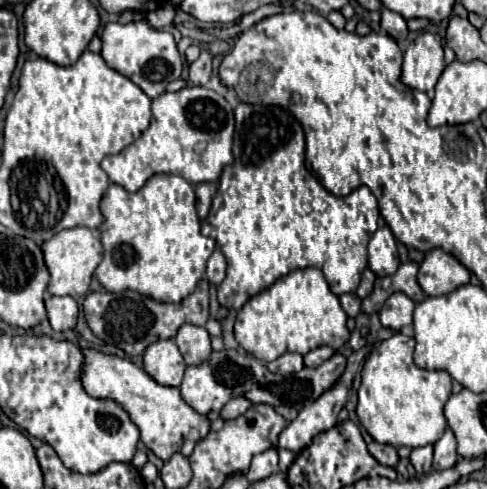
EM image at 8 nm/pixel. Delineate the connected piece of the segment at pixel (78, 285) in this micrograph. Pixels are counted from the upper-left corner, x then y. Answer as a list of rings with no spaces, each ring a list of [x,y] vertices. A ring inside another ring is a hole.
[[[70,228],[62,230],[60,234],[52,236],[48,242],[42,244],[44,260],[50,272],[50,284],[48,292],[54,296],[82,296],[88,292],[90,278],[96,270],[96,266],[102,262],[102,242],[90,228]]]

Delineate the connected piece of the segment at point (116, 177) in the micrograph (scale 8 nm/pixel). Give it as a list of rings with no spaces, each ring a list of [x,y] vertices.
[[[186,86],[178,92],[166,92],[152,100],[152,120],[146,132],[126,146],[122,152],[106,156],[102,160],[102,168],[108,174],[108,178],[114,184],[124,186],[128,192],[140,190],[144,182],[154,174],[176,174],[188,180],[190,184],[200,182],[214,182],[220,178],[222,168],[234,162],[232,156],[232,136],[234,136],[234,114],[232,106],[214,90],[208,90],[204,86]]]

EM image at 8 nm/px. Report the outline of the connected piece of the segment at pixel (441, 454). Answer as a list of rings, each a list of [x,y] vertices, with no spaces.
[[[446,428],[442,438],[434,444],[434,464],[432,464],[432,468],[434,470],[446,470],[446,468],[452,468],[456,464],[456,460],[458,460],[456,438],[454,438],[452,430]]]

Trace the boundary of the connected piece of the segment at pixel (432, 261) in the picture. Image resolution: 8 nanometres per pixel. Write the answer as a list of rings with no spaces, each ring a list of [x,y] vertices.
[[[434,248],[420,264],[418,284],[426,296],[442,296],[470,282],[470,272],[448,252]]]

